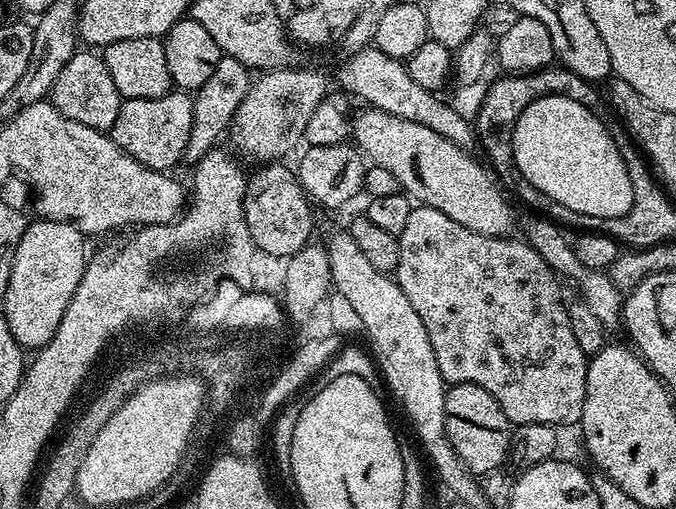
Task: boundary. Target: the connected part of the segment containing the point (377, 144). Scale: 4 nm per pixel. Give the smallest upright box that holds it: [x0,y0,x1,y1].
[350,106,516,238]

